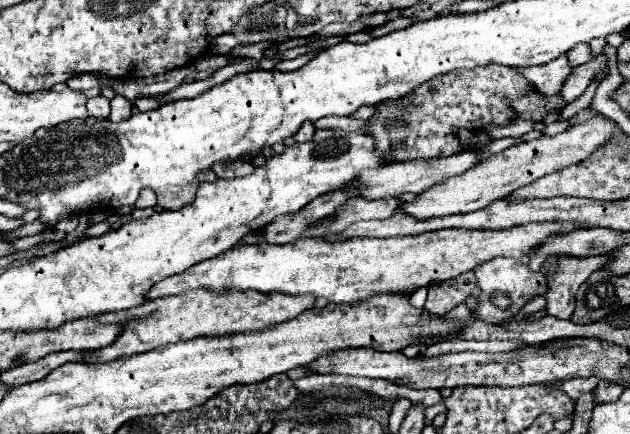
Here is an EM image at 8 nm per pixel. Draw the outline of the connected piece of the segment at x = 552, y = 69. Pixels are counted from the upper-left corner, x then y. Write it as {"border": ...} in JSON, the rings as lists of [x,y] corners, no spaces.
{"border":[[[561,56],[559,60],[551,60],[551,64],[545,66],[531,66],[531,68],[517,68],[529,82],[535,84],[535,88],[545,96],[555,96],[561,92],[565,80],[571,74],[571,64],[567,56]]]}

